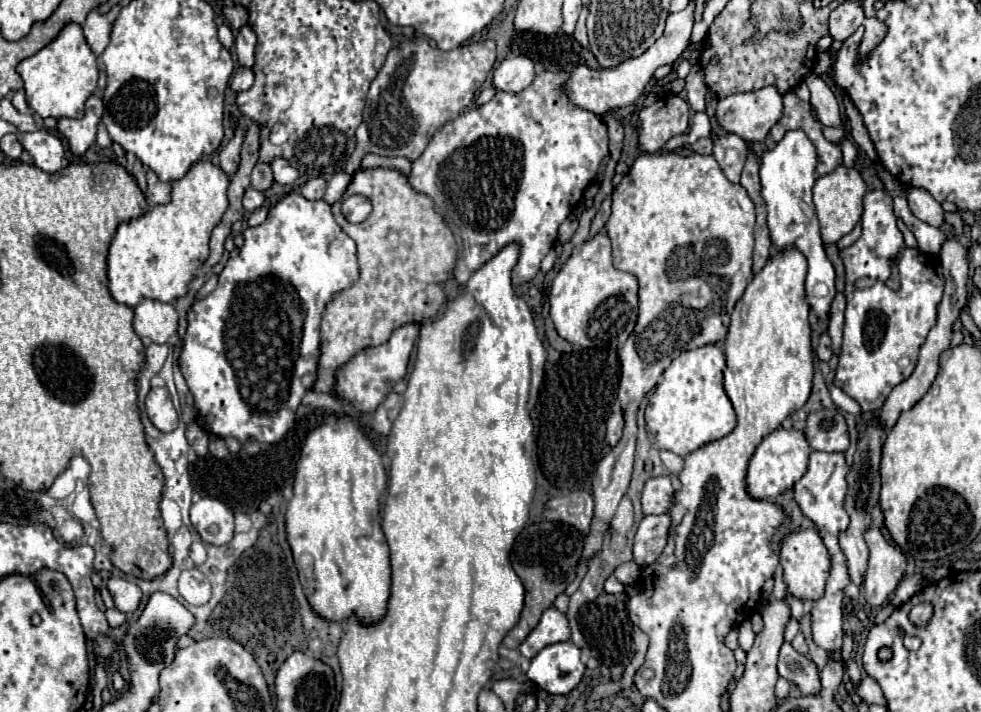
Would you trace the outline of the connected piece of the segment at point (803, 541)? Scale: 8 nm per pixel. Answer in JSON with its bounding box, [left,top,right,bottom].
[780,528,830,600]

